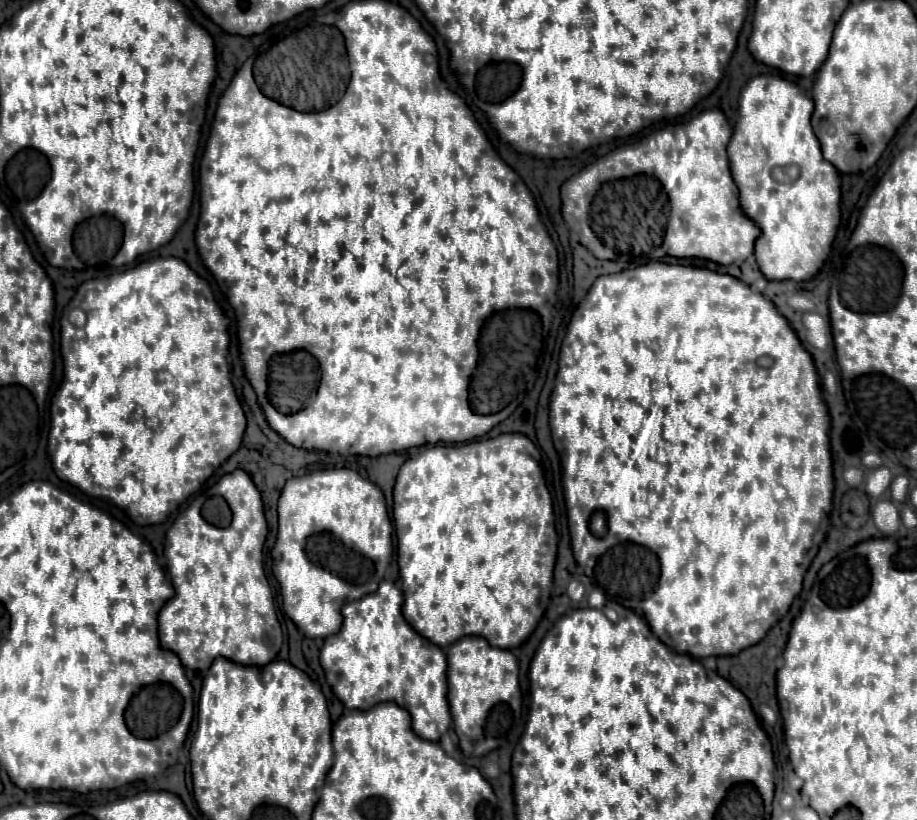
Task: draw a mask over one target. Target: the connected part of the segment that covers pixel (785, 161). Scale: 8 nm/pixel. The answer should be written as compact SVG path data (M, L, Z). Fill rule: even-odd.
M760 75L754 77L740 95L738 121L734 125L732 139L728 143L728 159L732 179L740 191L740 211L760 227L760 237L754 243L754 257L762 275L768 281L806 281L810 279L824 263L830 253L830 245L834 241L838 221L840 221L840 177L832 163L824 161L820 143L812 131L810 115L814 111L814 103L806 97L794 83L776 77L776 75ZM760 145L768 145L766 169L760 167ZM776 165L798 165L800 175L792 185L780 185L770 177L770 171Z

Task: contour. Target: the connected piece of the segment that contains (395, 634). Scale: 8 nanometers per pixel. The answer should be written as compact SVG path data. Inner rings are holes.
M382 581L374 593L342 607L342 619L344 619L342 629L324 641L324 647L320 651L320 665L334 695L348 709L368 711L370 705L374 707L380 701L398 703L398 707L408 709L408 713L412 715L412 729L420 739L438 741L452 723L446 699L446 655L440 647L420 637L406 623L400 607L402 607L402 591L390 581Z

